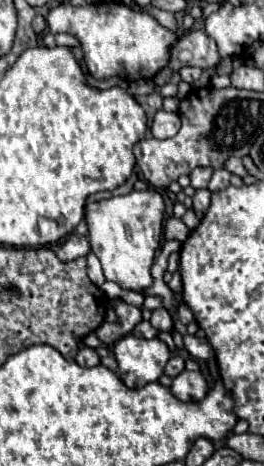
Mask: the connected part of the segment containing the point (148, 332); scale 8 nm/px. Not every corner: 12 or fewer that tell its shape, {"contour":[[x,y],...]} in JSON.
{"contour":[[141,321],[133,329],[135,337],[155,339],[159,329],[149,321]]}

